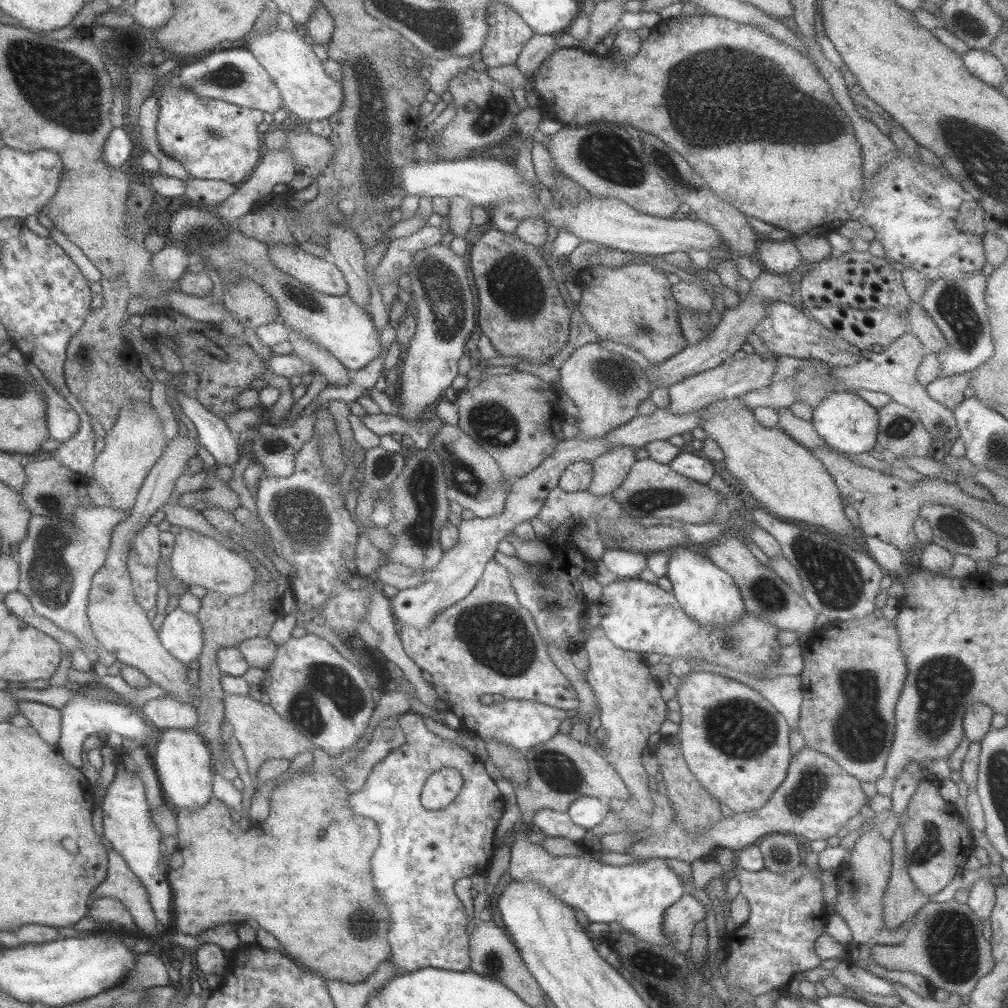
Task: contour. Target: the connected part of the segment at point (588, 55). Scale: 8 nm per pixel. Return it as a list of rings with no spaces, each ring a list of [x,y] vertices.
[[[680,14],[677,17],[661,19],[655,27],[649,30],[649,35],[641,41],[640,50],[632,58],[616,62],[608,55],[598,55],[577,46],[562,47],[556,49],[533,75],[533,90],[537,92],[541,100],[539,108],[551,118],[564,125],[573,123],[579,127],[606,120],[606,122],[614,122],[620,126],[634,126],[637,131],[648,130],[648,134],[654,134],[669,148],[680,154],[694,172],[704,178],[716,196],[734,206],[745,216],[774,225],[778,229],[783,228],[794,236],[803,234],[826,236],[850,221],[859,212],[864,194],[863,153],[852,126],[853,122],[837,103],[830,84],[810,58],[790,43],[782,42],[778,37],[768,34],[761,28],[730,20],[725,16]]]

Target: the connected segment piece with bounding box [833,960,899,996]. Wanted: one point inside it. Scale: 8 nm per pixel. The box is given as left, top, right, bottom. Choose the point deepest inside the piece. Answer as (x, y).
(850, 975)

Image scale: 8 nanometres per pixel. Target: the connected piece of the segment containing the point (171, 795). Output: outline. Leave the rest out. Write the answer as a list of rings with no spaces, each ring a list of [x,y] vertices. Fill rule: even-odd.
[[[193,728],[163,729],[152,746],[155,766],[163,796],[182,809],[199,809],[213,796],[214,762],[205,738]]]

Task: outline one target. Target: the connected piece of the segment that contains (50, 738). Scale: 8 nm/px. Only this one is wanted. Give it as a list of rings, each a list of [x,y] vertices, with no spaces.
[[[18,701],[18,710],[47,744],[58,747],[61,733],[61,710],[34,701]]]

